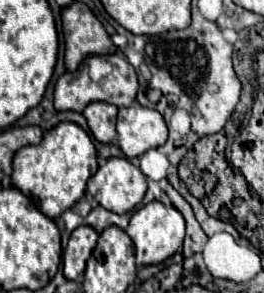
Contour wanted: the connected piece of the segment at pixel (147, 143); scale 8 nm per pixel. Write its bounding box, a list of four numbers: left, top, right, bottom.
[117,102,167,158]

